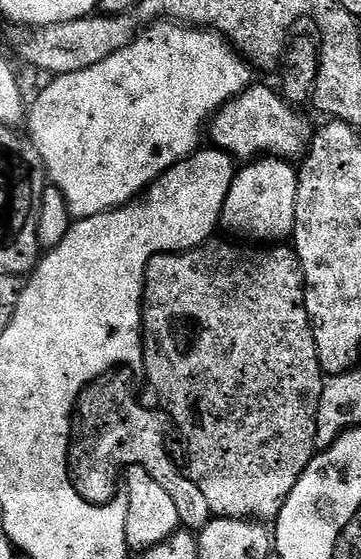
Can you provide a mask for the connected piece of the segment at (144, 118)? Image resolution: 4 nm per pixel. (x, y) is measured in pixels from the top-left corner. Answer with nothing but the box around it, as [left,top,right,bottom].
[27,19,254,219]

